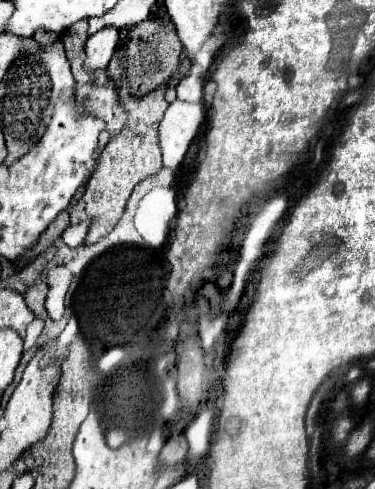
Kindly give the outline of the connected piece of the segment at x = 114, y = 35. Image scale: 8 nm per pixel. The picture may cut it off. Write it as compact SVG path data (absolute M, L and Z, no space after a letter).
M110 26L92 34L86 42L86 64L84 64L84 68L88 72L108 68L110 58L114 56L118 42L120 42L120 30L110 28Z

